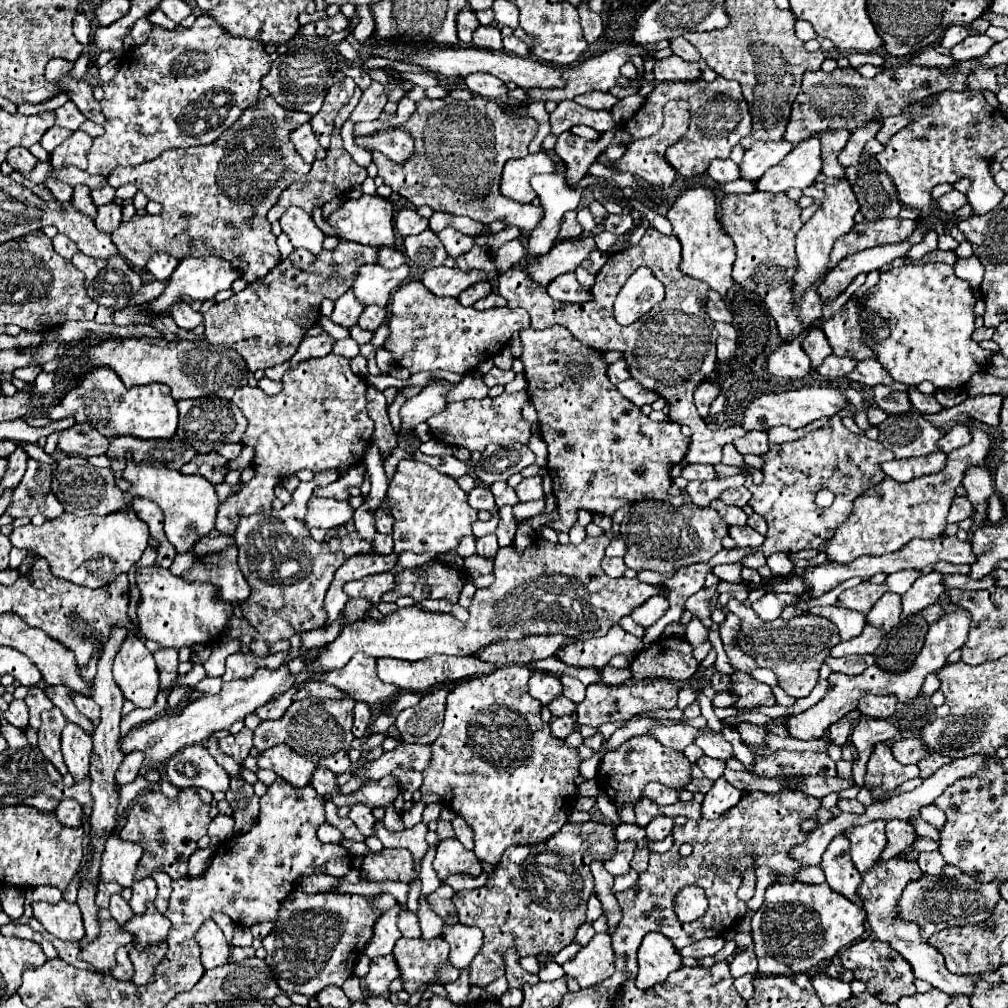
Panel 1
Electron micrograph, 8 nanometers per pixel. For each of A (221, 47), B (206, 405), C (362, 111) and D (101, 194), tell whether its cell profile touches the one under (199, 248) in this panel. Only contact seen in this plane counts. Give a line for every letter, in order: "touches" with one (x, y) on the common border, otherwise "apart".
A: touches (184, 147)
B: apart
C: apart
D: touches (110, 184)

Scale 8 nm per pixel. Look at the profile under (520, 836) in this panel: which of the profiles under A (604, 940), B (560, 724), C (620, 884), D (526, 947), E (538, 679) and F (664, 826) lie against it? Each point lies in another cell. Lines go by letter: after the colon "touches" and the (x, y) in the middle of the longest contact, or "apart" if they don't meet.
A: apart
B: touches (553, 735)
C: apart
D: touches (530, 844)
E: touches (530, 694)
F: apart

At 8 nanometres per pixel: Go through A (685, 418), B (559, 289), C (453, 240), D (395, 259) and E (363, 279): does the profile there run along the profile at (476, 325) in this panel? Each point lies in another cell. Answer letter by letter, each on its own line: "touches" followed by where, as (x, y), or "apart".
A: touches (525, 310)
B: apart
C: apart
D: apart
E: touches (393, 292)

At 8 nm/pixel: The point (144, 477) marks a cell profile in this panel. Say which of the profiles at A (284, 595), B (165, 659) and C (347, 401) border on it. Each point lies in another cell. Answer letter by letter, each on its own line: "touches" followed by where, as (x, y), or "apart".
A: apart
B: apart
C: touches (216, 516)

